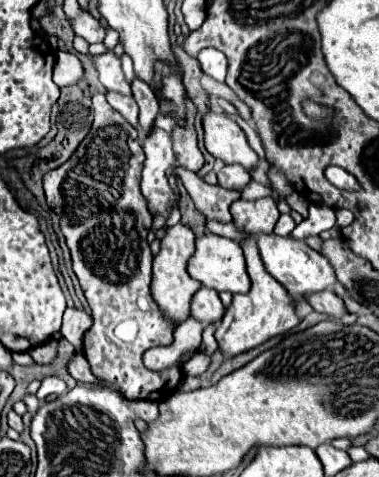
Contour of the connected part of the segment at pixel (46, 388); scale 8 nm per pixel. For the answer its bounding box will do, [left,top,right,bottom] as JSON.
[36,376,66,400]

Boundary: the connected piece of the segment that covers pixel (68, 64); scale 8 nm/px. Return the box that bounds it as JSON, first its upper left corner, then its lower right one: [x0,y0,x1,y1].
[52,51,84,88]

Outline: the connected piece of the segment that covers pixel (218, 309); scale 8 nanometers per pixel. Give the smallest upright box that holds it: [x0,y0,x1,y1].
[192,288,224,326]

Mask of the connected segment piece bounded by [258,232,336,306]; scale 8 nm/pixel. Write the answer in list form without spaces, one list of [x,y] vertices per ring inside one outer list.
[[[260,234],[258,236],[258,250],[264,262],[264,268],[270,272],[272,278],[276,278],[288,292],[294,306],[298,306],[300,300],[306,300],[308,294],[316,294],[328,286],[336,284],[336,274],[332,270],[332,264],[320,256],[320,252],[312,250],[304,240],[294,240],[290,236],[278,236],[278,234]]]

